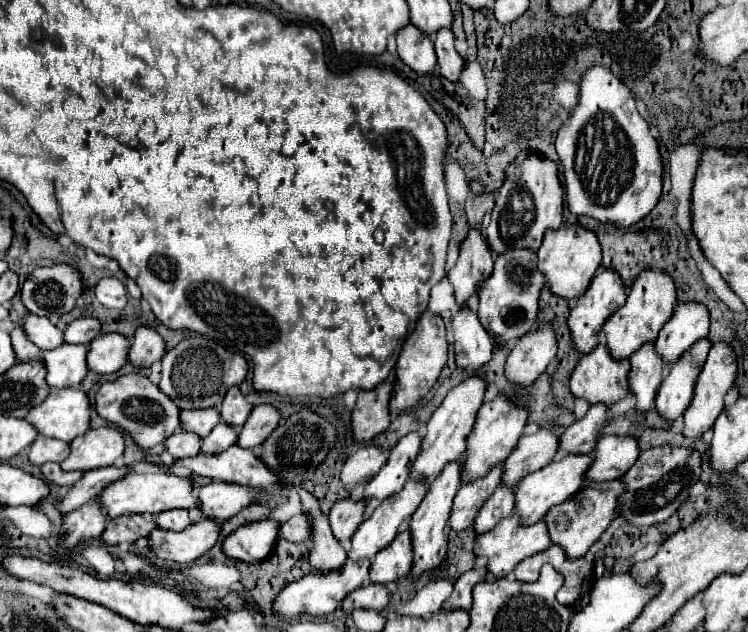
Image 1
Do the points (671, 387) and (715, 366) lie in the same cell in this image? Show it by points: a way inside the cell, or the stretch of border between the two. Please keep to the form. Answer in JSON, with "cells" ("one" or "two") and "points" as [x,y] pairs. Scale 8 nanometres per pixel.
{"cells":"two","points":[[683,416],[694,399],[698,376],[706,363],[711,345]]}

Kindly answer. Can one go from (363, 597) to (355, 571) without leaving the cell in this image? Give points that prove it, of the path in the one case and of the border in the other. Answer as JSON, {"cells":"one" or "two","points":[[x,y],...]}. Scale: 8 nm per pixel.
{"cells":"two","points":[[340,607],[342,600],[344,600],[344,598],[348,594],[350,594],[350,592],[353,592],[354,590],[361,588]]}

